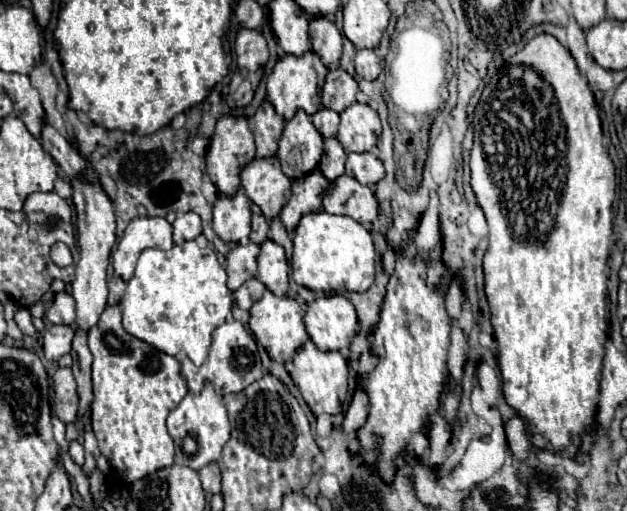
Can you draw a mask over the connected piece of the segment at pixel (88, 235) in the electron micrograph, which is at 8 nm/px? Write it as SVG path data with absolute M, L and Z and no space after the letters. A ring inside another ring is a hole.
M72 182L74 190L74 206L78 216L78 246L80 260L76 264L76 280L72 282L72 298L76 300L76 326L74 330L88 332L100 318L106 308L108 286L106 286L106 268L110 262L110 250L116 242L116 222L114 222L114 206L104 190L96 184Z

